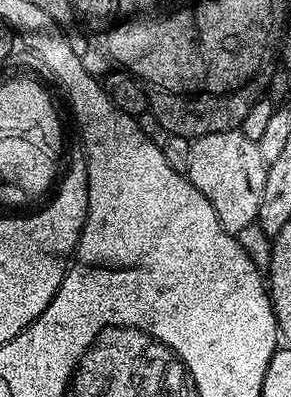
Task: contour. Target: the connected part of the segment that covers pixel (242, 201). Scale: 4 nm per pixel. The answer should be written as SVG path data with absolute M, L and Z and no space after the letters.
M243 131L210 133L192 140L190 165L186 178L214 205L214 213L222 225L233 233L257 222L256 214L262 205L262 189L266 189L268 164L262 161L255 139L248 139Z

